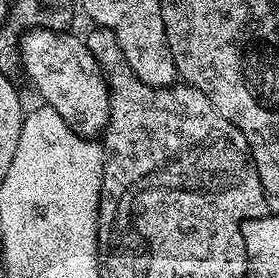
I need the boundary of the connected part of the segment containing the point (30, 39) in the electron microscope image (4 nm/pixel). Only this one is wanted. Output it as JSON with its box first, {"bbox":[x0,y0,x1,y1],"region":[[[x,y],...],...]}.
{"bbox":[21,29,109,137],"region":[[[30,29],[21,36],[21,66],[23,75],[37,86],[44,106],[55,109],[75,133],[86,137],[102,134],[109,120],[109,86],[95,79],[99,65],[87,49],[84,38],[69,31]]]}

